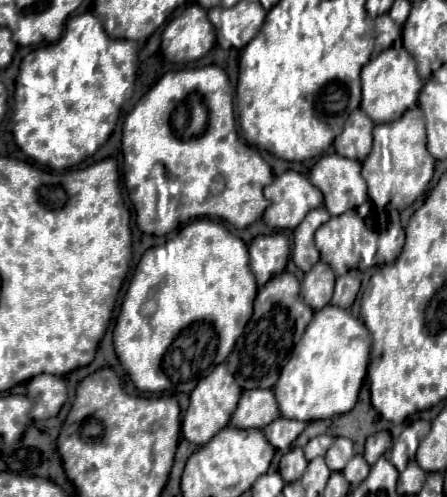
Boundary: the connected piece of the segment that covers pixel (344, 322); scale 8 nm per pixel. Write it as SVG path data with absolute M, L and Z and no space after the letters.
M328 304L314 312L304 336L294 346L288 364L280 372L274 396L280 414L288 420L312 422L346 414L354 408L366 378L370 358L370 332L348 310Z

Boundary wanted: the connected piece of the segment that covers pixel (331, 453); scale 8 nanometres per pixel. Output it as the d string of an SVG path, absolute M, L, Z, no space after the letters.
M334 438L334 444L326 452L326 464L328 464L328 468L332 472L340 472L348 464L348 460L352 456L354 456L352 440L348 440L348 438Z

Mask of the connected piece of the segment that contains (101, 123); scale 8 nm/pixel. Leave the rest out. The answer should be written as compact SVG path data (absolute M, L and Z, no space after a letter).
M78 14L68 20L62 38L30 52L22 62L14 92L14 140L20 150L38 164L52 170L66 170L92 156L112 134L122 108L130 102L136 80L138 46L134 40L114 40L106 36L102 22L90 14Z

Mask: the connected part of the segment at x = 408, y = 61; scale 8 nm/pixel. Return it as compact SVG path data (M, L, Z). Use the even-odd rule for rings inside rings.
M390 46L388 50L380 52L362 68L362 104L360 108L374 120L374 124L394 122L406 110L414 108L418 102L418 92L422 90L422 80L416 72L414 58L400 46Z

